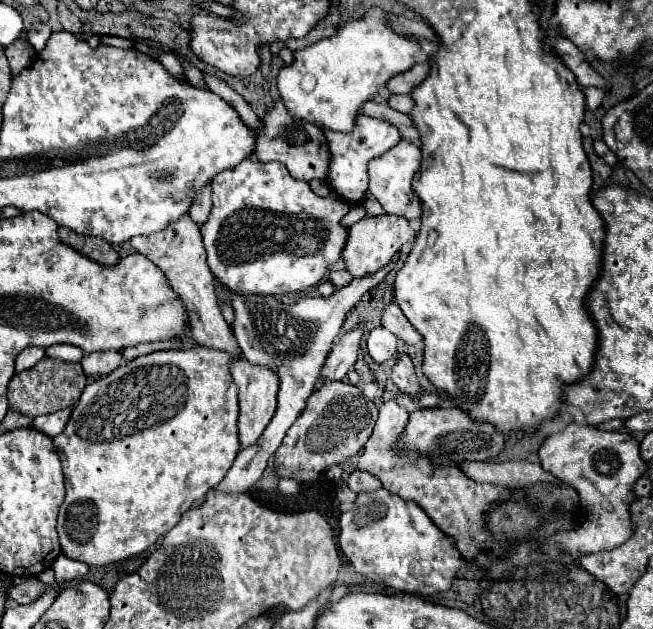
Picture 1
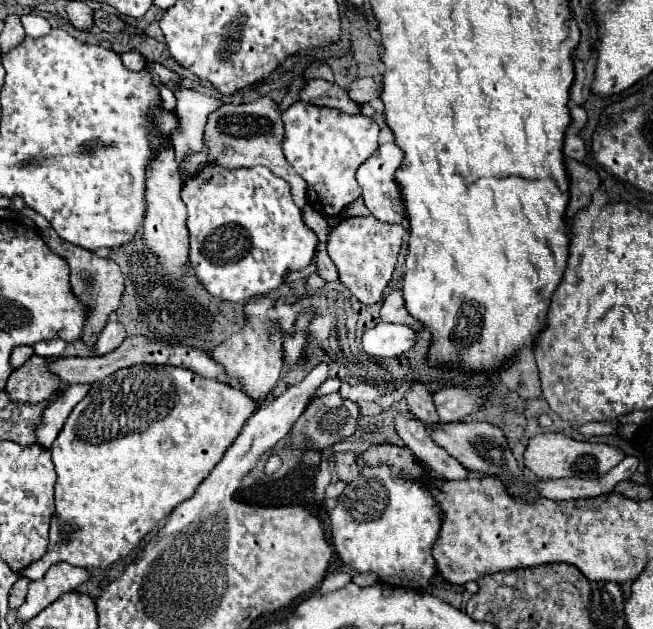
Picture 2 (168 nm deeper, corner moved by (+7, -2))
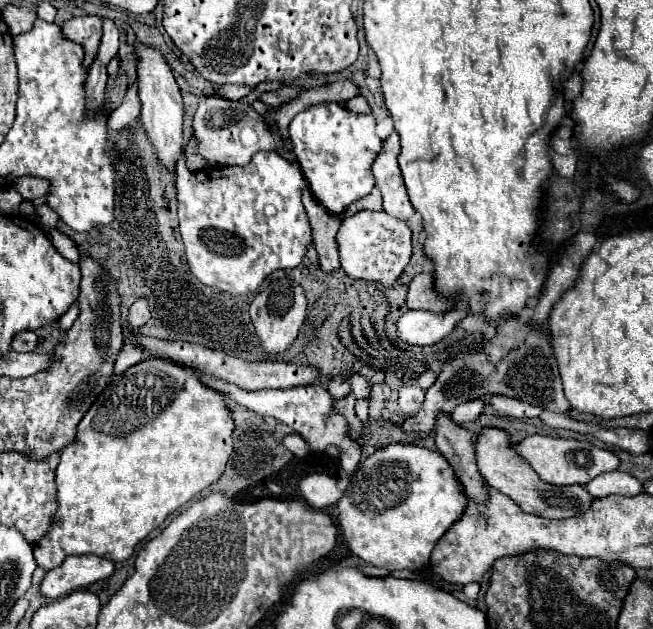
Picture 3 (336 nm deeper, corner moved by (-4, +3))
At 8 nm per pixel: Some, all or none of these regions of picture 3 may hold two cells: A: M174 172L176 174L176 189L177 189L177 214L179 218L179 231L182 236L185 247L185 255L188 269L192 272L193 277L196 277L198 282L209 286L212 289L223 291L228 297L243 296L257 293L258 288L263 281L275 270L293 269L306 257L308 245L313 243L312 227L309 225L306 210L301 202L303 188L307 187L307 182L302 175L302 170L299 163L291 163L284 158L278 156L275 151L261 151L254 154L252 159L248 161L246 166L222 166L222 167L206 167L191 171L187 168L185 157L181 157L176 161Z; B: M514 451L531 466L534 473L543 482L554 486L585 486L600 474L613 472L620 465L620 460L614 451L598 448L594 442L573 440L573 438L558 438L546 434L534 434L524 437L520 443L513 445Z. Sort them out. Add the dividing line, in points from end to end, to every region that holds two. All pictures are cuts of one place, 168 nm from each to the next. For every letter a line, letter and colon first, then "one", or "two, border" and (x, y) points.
A: one
B: one

